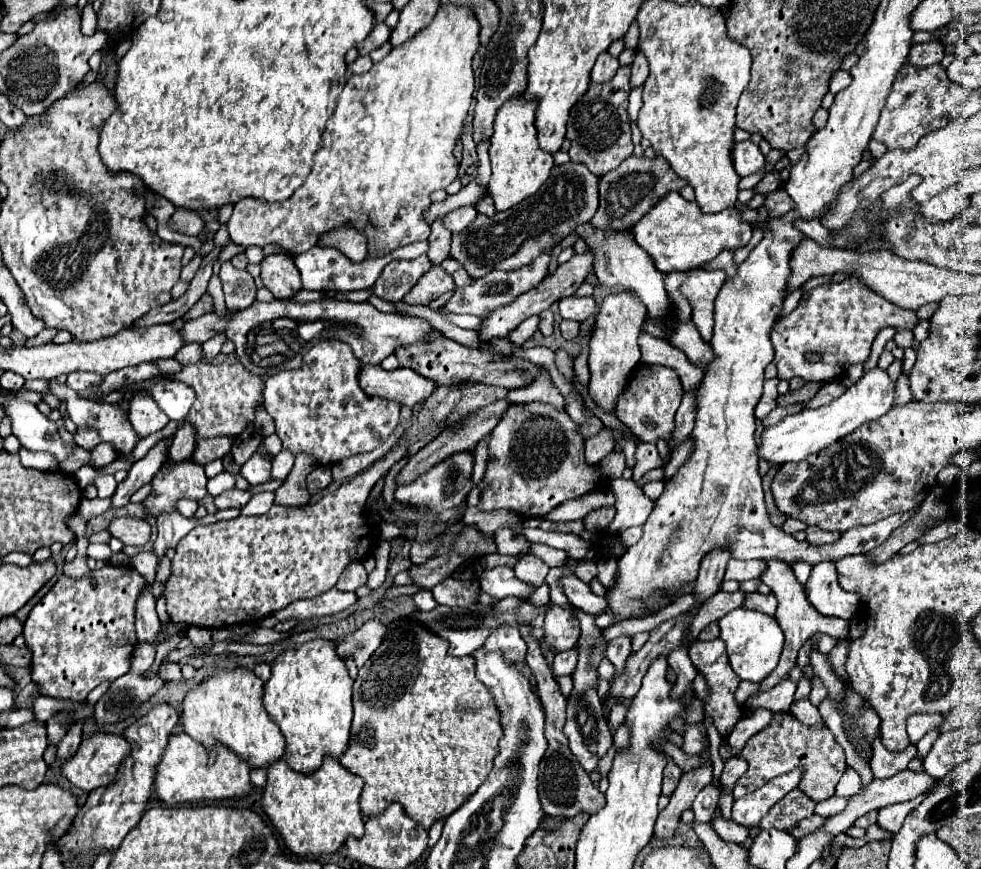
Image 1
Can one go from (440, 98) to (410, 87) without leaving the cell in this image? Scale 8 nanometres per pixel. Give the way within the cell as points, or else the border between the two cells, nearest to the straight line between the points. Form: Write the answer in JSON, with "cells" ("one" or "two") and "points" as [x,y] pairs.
{"cells":"one","points":[[424,98]]}

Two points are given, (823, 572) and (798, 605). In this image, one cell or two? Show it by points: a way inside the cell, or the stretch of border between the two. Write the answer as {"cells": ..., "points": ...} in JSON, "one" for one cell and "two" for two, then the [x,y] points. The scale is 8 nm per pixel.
{"cells":"two","points":[[805,587],[808,599],[818,610],[818,613],[826,617],[850,620]]}

